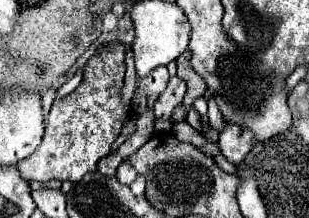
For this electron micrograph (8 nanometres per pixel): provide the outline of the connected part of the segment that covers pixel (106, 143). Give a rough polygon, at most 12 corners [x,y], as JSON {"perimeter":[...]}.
{"perimeter":[[125,46],[95,54],[55,100],[27,182],[79,182],[111,154]]}

